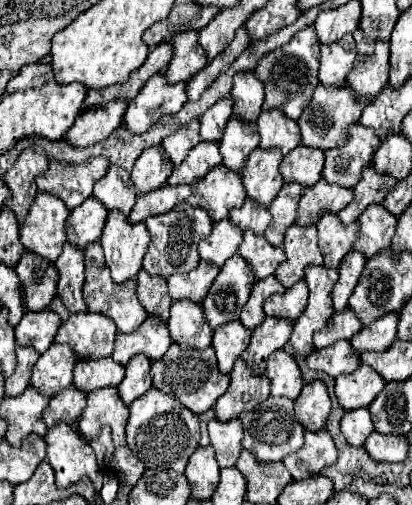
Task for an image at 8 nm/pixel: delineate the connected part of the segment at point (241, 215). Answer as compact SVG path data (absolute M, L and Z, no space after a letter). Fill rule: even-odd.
M246 198L246 202L240 208L230 210L230 220L234 224L238 224L242 230L252 230L252 232L264 234L272 216L266 206L254 202L252 198Z

